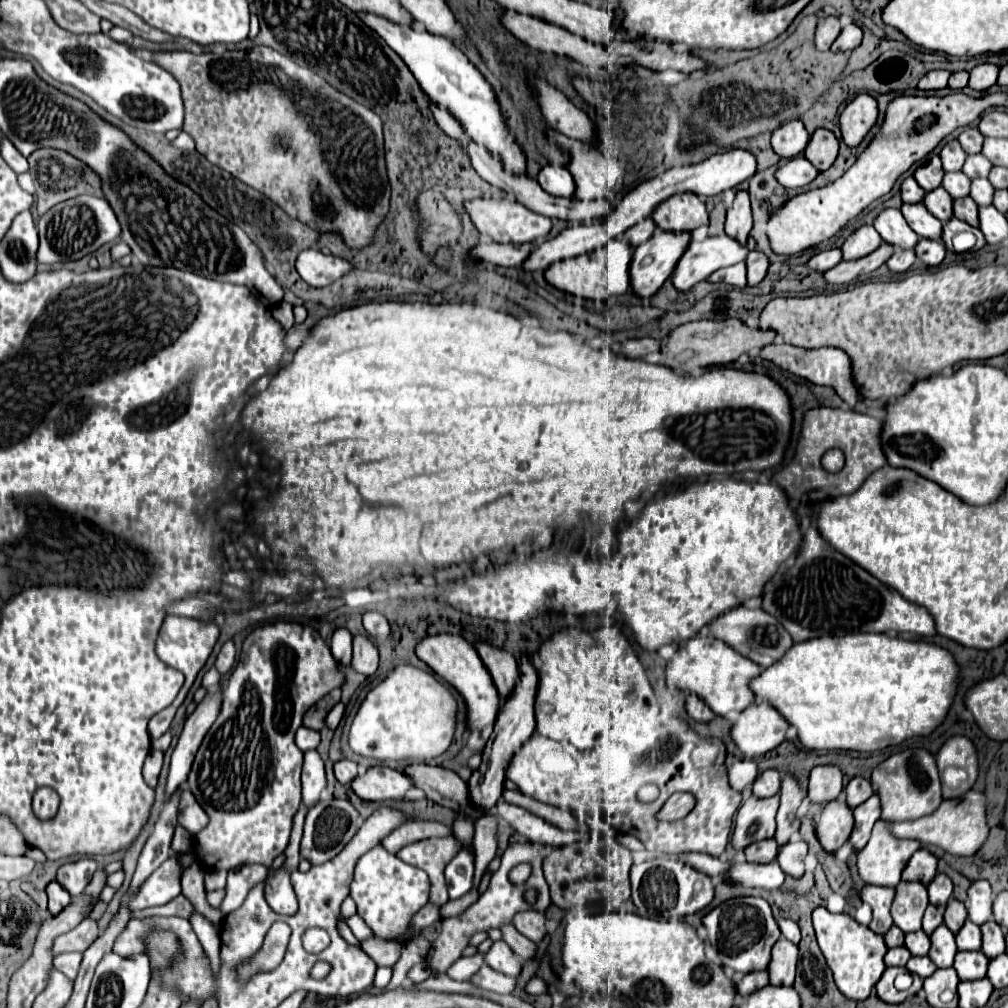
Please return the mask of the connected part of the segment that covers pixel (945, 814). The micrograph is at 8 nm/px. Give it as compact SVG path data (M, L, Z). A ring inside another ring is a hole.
M970 790L960 800L944 800L940 808L930 816L910 822L892 822L890 828L900 838L912 838L922 844L934 844L954 856L974 856L990 834L990 826L986 822L986 796L978 790Z

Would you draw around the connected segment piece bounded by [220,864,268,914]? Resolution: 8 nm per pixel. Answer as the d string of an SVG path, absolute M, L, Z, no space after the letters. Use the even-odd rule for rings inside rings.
M256 864L254 868L236 868L234 872L228 872L228 884L226 884L226 898L220 906L224 914L234 912L242 906L242 900L246 900L246 892L258 884L258 880L264 880L268 876L268 868L262 868L262 864Z

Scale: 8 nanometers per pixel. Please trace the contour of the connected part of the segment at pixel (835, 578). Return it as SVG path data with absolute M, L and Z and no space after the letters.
M816 520L806 522L806 534L802 550L796 558L792 558L786 566L778 570L778 574L764 588L764 604L762 608L772 616L778 616L782 626L792 634L794 642L820 638L820 636L844 636L852 632L916 632L920 636L936 636L936 622L932 614L924 606L916 606L904 600L892 586L880 582L870 572L860 568L848 556L840 554L832 548L818 532Z

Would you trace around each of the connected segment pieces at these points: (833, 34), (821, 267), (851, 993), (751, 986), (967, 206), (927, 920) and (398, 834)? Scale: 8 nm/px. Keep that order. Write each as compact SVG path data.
M828 16L824 22L818 24L816 30L816 46L818 50L830 50L830 46L834 44L834 40L840 34L840 20L834 16Z
M822 250L814 256L810 256L808 260L808 268L816 270L816 272L826 272L828 268L836 266L842 260L842 252L840 250Z
M816 908L812 914L816 938L820 944L820 950L834 974L834 982L838 990L852 1000L866 1000L870 996L870 990L880 980L882 972L886 970L884 954L886 954L886 942L884 936L872 932L868 926L858 924L848 914L832 914L826 908Z
M766 970L764 972L750 972L738 982L738 992L742 996L748 996L750 992L756 992L758 988L764 988L768 984L770 984L770 980L768 980L768 972Z
M970 196L954 200L954 216L968 222L974 228L978 228L978 204L974 204L974 200Z
M928 906L926 908L926 914L924 914L924 924L922 924L922 930L930 936L940 924L944 924L944 908L942 906Z
M410 820L402 824L402 828L396 828L388 838L384 838L382 846L390 850L392 854L398 854L406 844L430 838L430 836L448 836L452 830L440 822L430 820Z

